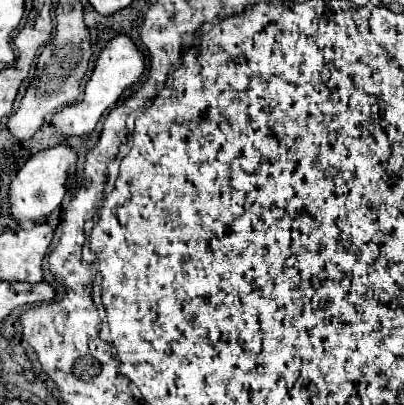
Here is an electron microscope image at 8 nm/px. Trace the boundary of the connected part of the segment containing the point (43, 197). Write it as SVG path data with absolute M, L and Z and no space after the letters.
M65 143L49 147L45 151L39 151L37 155L33 155L19 169L15 181L11 183L11 187L23 187L23 203L11 203L13 219L19 223L21 221L39 221L41 217L55 211L67 193L67 183L71 185L69 171L75 169L75 165L77 165L77 151Z

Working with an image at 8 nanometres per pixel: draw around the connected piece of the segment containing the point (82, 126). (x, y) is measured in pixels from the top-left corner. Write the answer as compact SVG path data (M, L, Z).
M127 33L115 35L105 45L105 49L101 51L101 55L99 55L99 59L95 63L95 71L93 71L93 75L91 75L91 79L89 79L89 83L85 87L83 101L55 113L55 117L53 117L55 129L59 133L63 133L63 135L89 135L95 129L101 115L107 109L113 109L117 105L117 101L125 93L125 89L133 87L141 79L143 71L145 71L145 55L143 55L143 51L131 41L131 37Z

